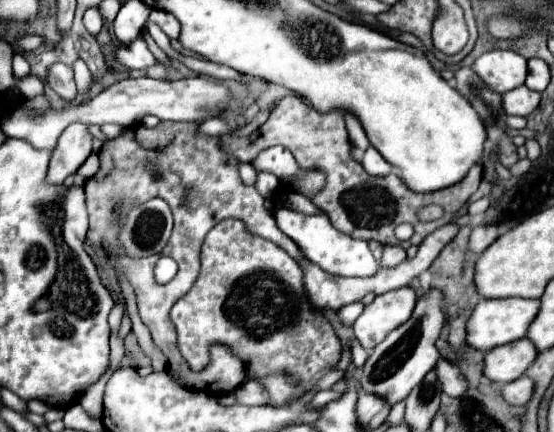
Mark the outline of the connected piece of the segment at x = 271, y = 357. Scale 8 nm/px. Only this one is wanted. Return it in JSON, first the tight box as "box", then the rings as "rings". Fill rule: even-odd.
{"box":[171,220,341,384],"rings":[[[223,220],[207,234],[201,248],[199,278],[195,286],[173,305],[171,320],[177,326],[181,354],[197,372],[207,368],[211,360],[209,346],[215,344],[233,350],[233,354],[245,362],[251,380],[263,380],[267,374],[285,372],[291,374],[295,382],[309,384],[325,368],[337,366],[341,358],[341,342],[333,326],[307,298],[299,264],[272,242],[255,235],[253,238],[240,220]]]}

